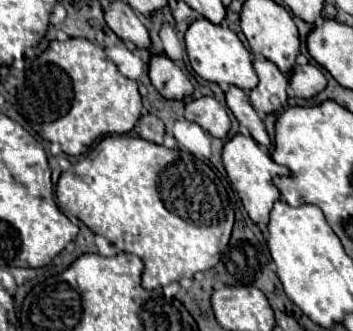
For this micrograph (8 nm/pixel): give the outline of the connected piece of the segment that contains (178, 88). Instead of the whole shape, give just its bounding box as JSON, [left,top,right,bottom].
[149,55,193,101]

